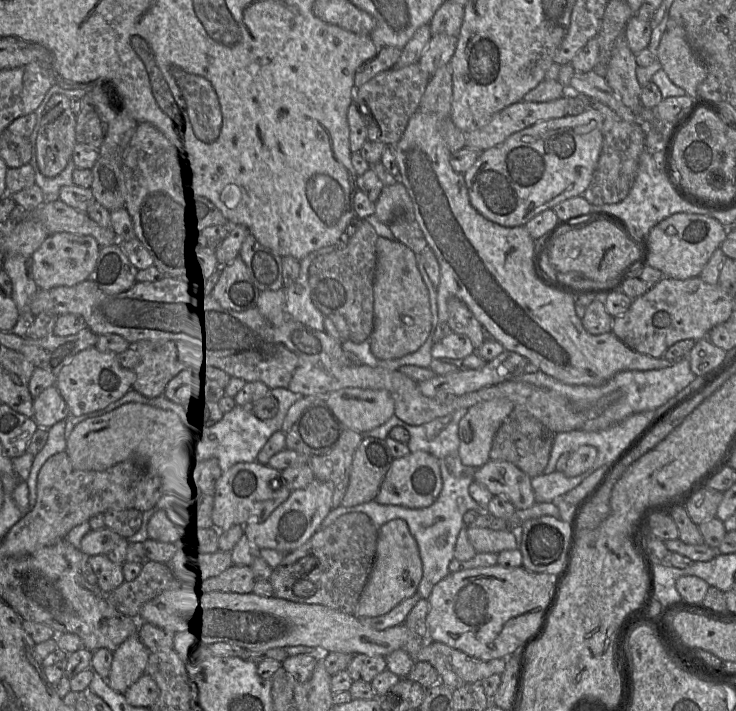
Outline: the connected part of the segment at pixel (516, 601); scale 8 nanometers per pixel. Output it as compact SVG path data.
M499 564L487 567L478 567L471 569L459 570L450 572L445 578L440 580L432 589L428 602L428 613L426 615L426 625L428 639L434 642L441 642L454 649L460 650L469 656L481 659L507 659L515 652L522 652L523 646L533 637L540 629L545 613L547 612L552 600L554 591L555 577L548 573L535 573L528 571L523 566L520 567L505 567Z

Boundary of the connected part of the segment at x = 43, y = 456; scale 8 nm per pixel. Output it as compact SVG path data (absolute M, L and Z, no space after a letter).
M59 421L47 429L47 442L42 450L34 455L30 474L25 482L29 488L29 505L34 506L37 498L37 476L41 466L54 454L66 451L65 421Z

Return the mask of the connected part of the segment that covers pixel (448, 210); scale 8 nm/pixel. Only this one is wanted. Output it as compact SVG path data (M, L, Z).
M418 110L409 119L406 129L403 132L399 141L394 146L389 147L393 152L395 161L399 169L399 180L397 182L403 184L406 188L412 202L412 210L415 220L417 221L426 239L427 246L434 253L440 267L440 280L439 284L436 286L437 312L440 323L446 323L448 325L448 300L451 297L456 297L467 305L475 318L480 322L482 327L487 330L487 332L489 333L489 337L495 339L500 344L502 344L505 350L513 351L520 354L521 356L528 359L528 361L530 362L530 366L535 366L547 375L550 375L555 379L569 385L601 386L621 371L656 370L670 367L674 363L666 360L663 357L655 358L634 351L626 344L624 344L614 333L612 333L612 331L600 335L593 335L584 328L581 319L577 316L575 311L576 304L574 296L578 295L549 283L543 277L540 269L540 261L536 260L535 240L531 237L525 227L503 227L484 218L471 205L464 176L458 172L455 172L451 167L450 159L452 154L443 137L442 123L435 114L424 113Z

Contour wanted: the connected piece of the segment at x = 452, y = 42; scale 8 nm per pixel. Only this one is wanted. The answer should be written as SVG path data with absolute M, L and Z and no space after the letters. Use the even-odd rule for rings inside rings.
M433 35L418 62L420 69L431 77L435 71L449 65L457 44L457 37Z

